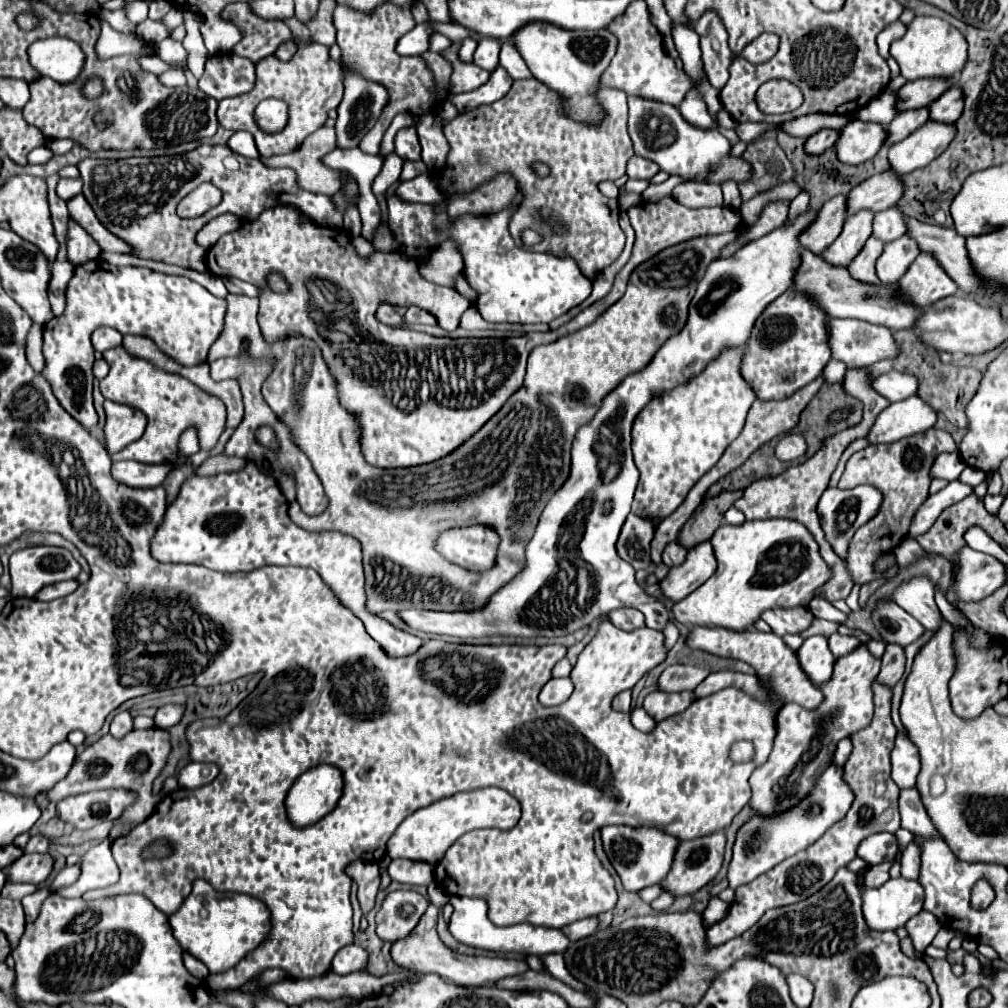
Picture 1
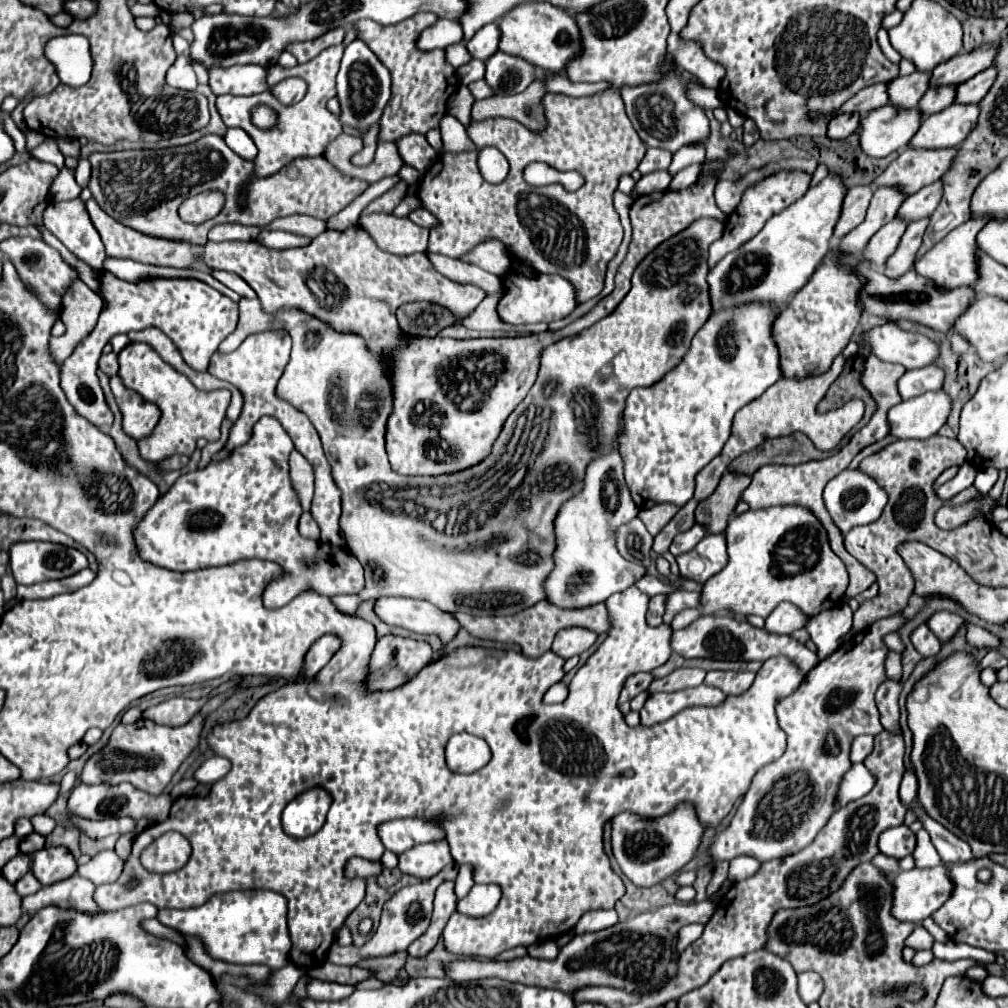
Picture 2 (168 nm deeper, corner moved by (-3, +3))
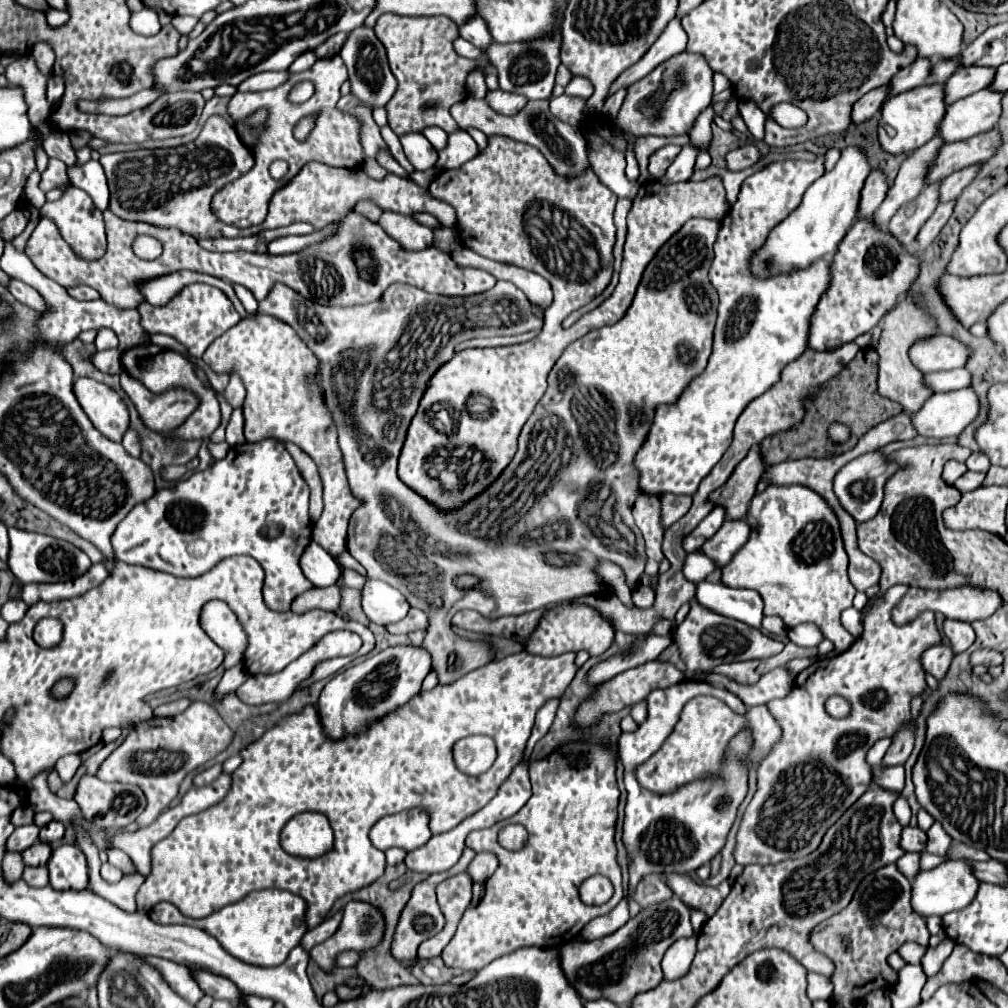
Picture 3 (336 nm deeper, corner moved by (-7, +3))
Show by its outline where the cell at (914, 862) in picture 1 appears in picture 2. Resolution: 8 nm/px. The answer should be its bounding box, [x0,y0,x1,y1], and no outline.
[914,830,942,868]

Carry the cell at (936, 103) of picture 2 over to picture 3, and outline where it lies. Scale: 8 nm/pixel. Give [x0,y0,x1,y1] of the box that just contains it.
[944,66,994,106]

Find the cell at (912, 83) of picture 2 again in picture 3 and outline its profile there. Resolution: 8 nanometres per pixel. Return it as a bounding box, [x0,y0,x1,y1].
[930,58,958,84]

